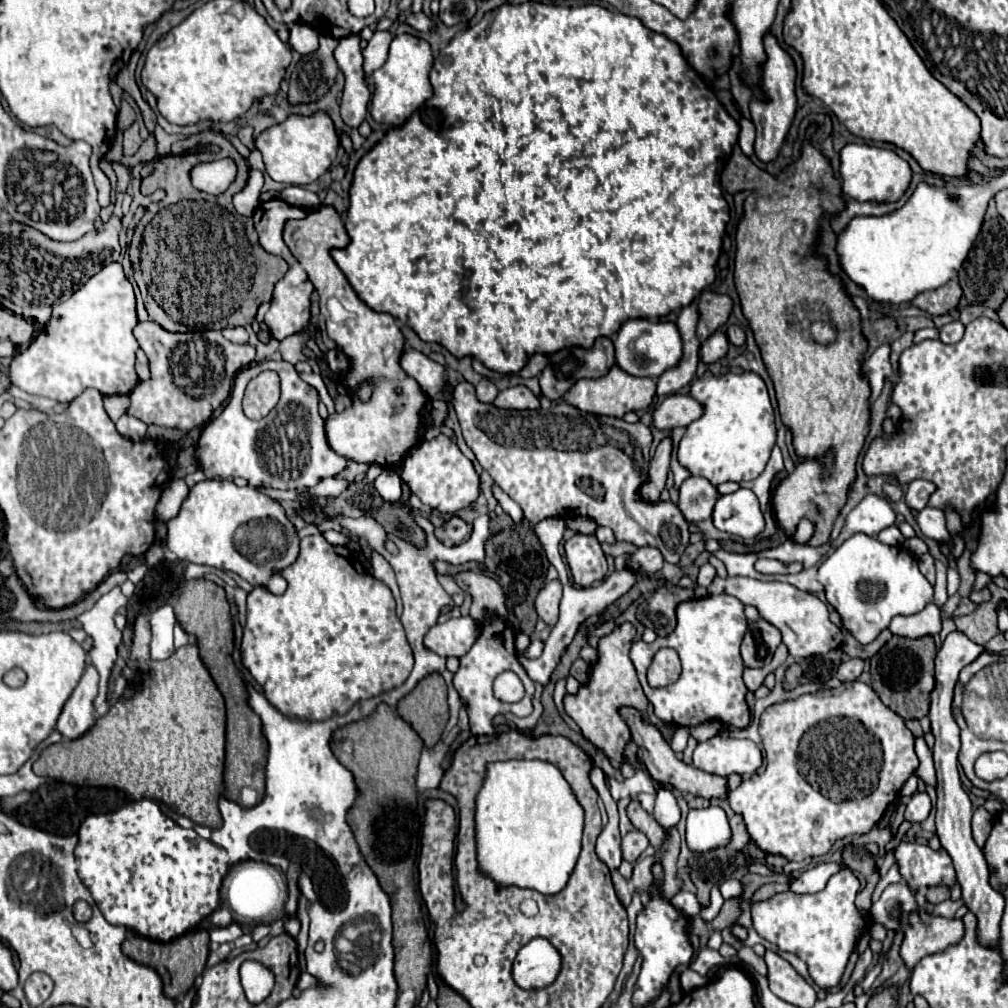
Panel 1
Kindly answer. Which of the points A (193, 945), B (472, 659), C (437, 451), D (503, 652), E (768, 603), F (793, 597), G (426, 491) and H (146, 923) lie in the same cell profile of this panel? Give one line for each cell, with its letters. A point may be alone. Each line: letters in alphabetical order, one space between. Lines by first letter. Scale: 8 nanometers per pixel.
A
B D
C G
E F
H

